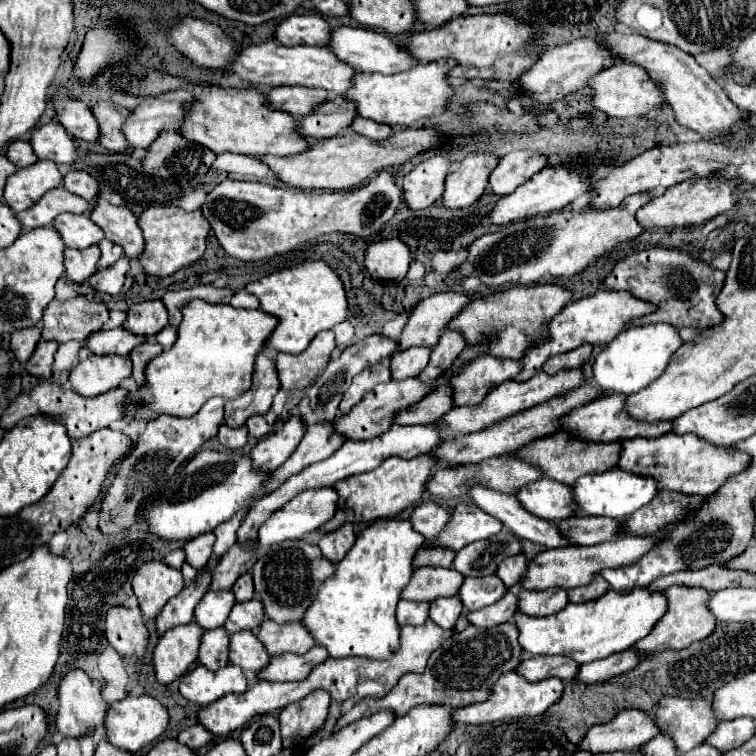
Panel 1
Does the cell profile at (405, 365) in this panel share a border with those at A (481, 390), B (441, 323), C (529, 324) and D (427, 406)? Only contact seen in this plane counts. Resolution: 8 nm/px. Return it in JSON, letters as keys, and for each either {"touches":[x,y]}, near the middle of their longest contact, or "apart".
{"A":"apart","B":{"touches":[415,346]},"C":"apart","D":"apart"}

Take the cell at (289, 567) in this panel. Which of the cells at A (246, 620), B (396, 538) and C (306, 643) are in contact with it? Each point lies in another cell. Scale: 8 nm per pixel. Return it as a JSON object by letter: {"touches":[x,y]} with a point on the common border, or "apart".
{"A":{"touches":[262,605]},"B":{"touches":[317,592]},"C":{"touches":[281,623]}}

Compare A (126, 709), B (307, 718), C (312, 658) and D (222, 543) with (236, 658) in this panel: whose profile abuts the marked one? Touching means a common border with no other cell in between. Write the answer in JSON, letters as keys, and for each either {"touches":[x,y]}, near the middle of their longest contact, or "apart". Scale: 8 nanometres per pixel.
{"A":"apart","B":"apart","C":{"touches":[265,666]},"D":"apart"}

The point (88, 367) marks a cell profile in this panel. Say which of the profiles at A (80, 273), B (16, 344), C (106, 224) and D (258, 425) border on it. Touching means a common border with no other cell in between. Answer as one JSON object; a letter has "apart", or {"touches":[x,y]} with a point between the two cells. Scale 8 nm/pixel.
{"A":"apart","B":"apart","C":"apart","D":"apart"}

